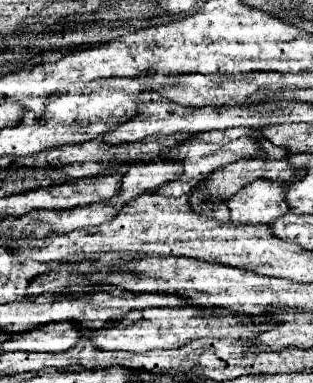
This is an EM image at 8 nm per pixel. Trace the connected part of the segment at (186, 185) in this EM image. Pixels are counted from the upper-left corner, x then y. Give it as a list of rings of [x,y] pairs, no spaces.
[[[225,128],[225,130],[211,130],[193,136],[193,140],[187,140],[179,144],[177,148],[167,152],[167,158],[171,160],[183,160],[183,174],[177,180],[162,186],[153,192],[169,197],[180,197],[188,194],[199,182],[211,172],[225,168],[227,164],[235,164],[239,160],[283,160],[289,156],[287,148],[271,144],[261,132],[255,132],[251,128]]]

